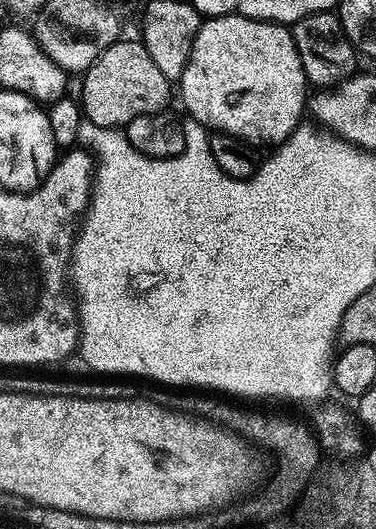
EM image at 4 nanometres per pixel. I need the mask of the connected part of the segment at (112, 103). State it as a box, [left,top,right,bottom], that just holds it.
[81,40,173,128]

